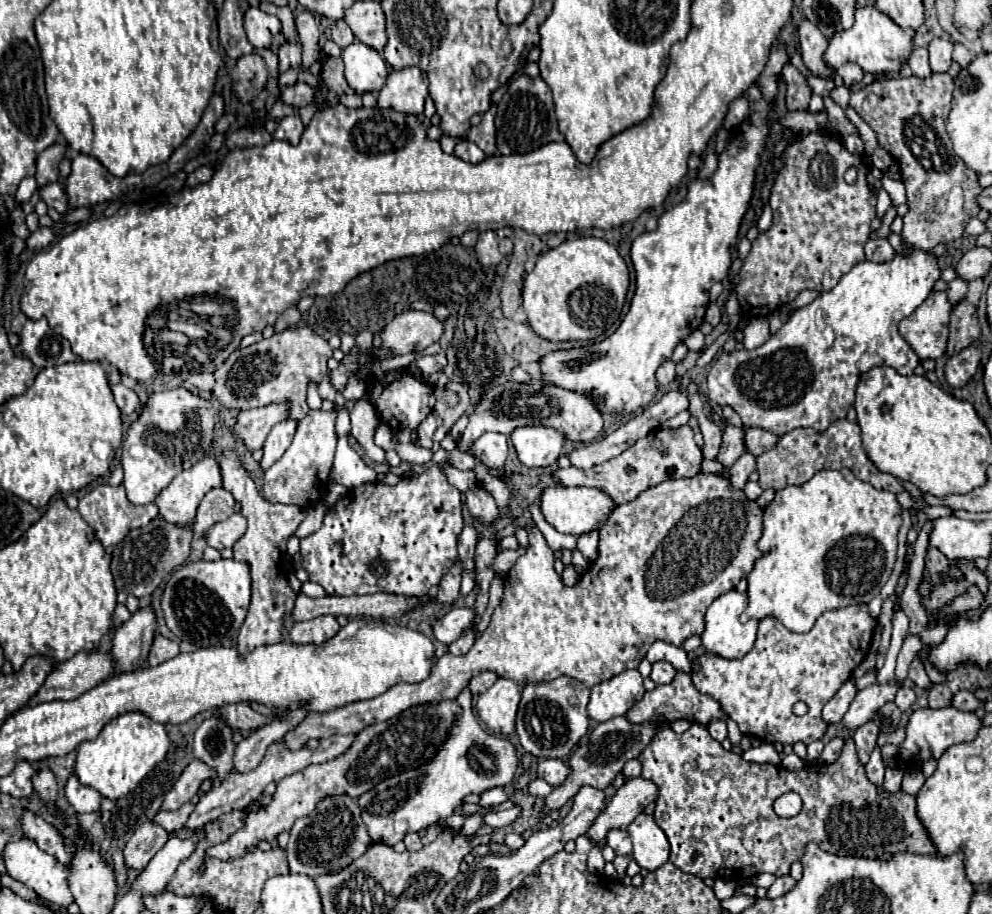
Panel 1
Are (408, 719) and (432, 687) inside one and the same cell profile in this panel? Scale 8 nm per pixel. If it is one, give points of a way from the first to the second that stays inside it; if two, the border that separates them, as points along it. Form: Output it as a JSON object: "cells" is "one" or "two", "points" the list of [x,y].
{"cells":"two","points":[[355,735],[363,730],[363,728],[387,721],[389,718],[401,714],[403,710],[411,708],[411,706],[440,702],[444,699],[457,699]]}

